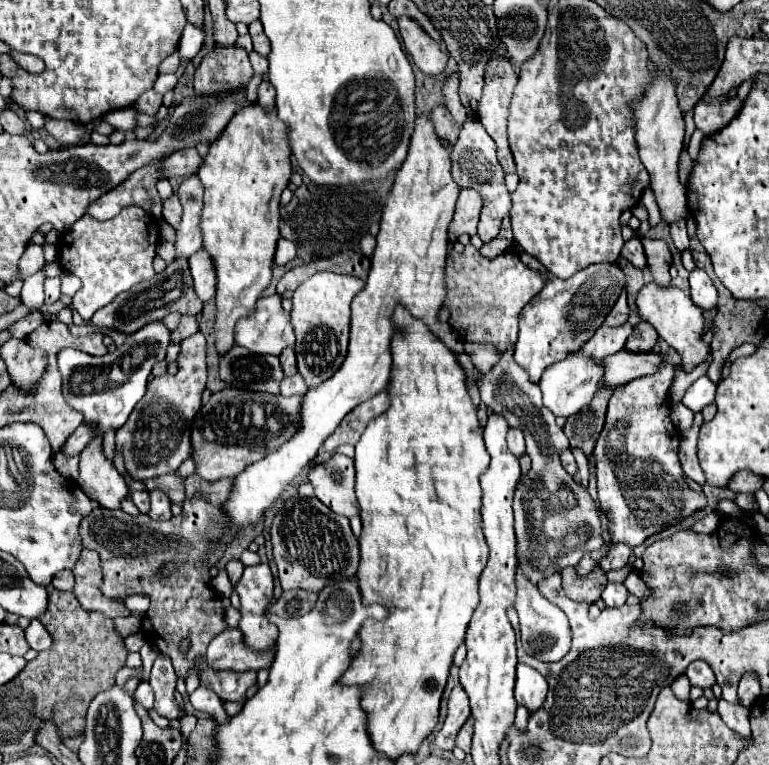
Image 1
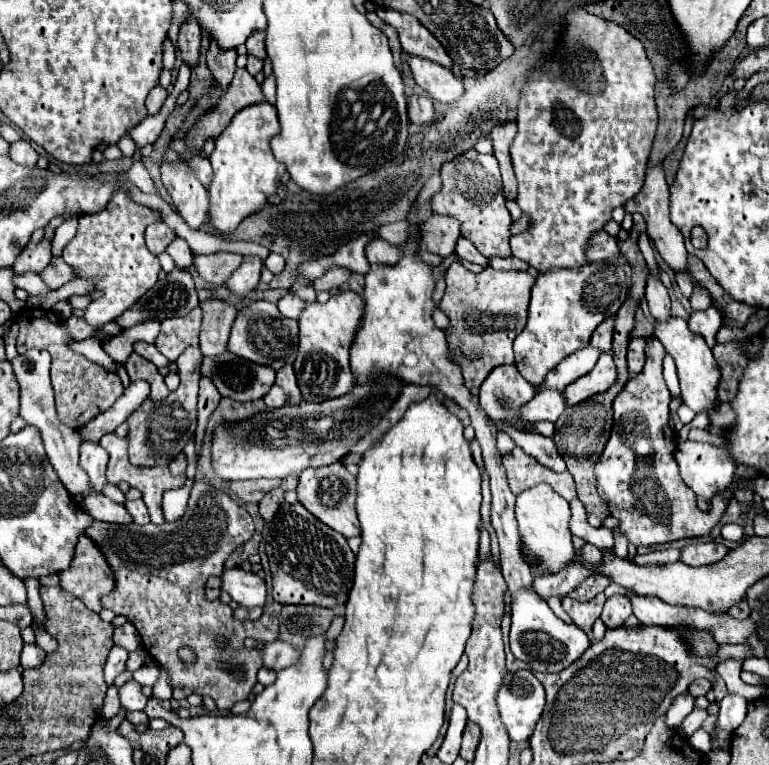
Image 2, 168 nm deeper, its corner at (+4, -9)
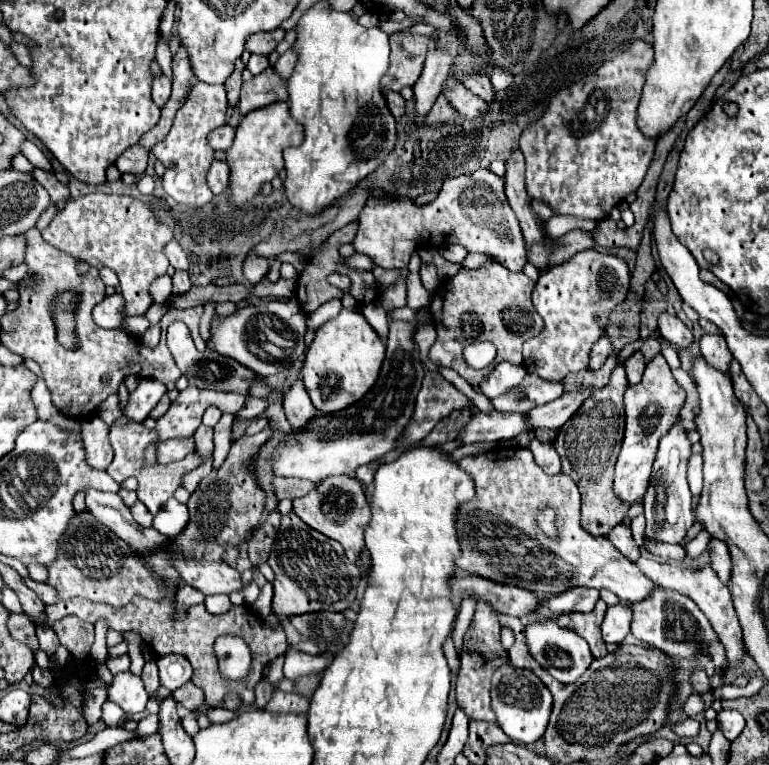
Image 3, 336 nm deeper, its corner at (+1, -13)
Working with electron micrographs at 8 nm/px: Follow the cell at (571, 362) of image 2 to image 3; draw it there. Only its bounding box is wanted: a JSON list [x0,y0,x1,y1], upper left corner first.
[489,373,563,413]

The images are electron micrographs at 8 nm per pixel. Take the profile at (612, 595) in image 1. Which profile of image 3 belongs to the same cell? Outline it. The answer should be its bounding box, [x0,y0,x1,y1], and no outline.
[601,603,631,645]

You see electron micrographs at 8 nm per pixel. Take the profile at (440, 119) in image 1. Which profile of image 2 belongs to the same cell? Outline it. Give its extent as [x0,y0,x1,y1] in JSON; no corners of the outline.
[408,95,434,125]

